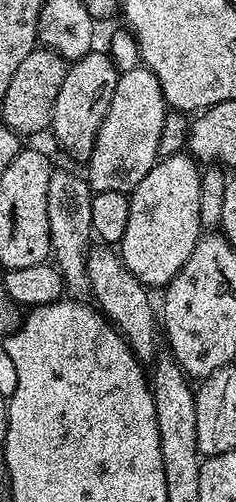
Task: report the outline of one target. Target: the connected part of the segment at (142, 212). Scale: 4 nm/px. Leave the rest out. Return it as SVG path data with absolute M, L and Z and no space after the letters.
M188 153L158 159L128 196L131 217L127 217L127 233L119 244L119 256L126 269L146 288L164 288L183 269L191 249L195 249L203 230L200 227L200 183L202 168Z

